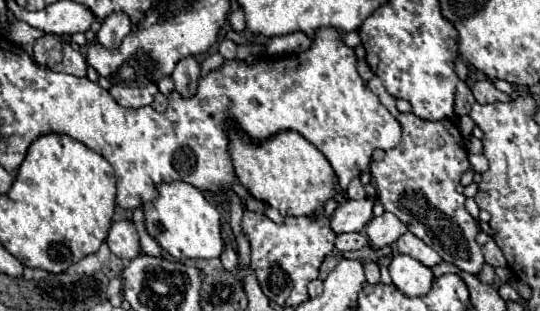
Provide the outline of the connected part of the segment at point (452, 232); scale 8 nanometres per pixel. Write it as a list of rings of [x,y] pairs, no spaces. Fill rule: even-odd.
[[[376,75],[368,81],[368,87],[402,125],[402,141],[394,149],[388,149],[382,161],[370,163],[370,171],[378,187],[378,201],[386,211],[394,213],[410,233],[432,247],[446,263],[476,275],[484,265],[482,251],[476,243],[478,225],[464,207],[466,197],[456,191],[460,175],[472,169],[462,133],[448,119],[424,121],[412,113],[400,113],[394,97],[386,91]]]

